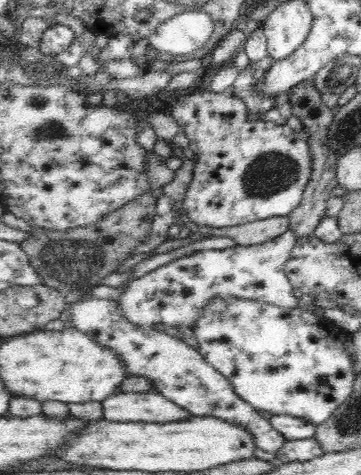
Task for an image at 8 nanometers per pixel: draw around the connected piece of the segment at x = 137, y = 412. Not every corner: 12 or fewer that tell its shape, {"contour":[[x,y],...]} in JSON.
{"contour":[[117,392],[106,420],[170,423],[193,415],[160,392]]}

